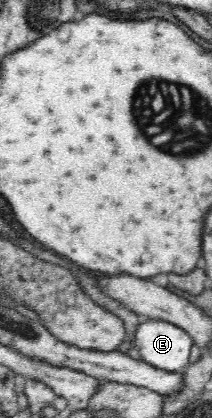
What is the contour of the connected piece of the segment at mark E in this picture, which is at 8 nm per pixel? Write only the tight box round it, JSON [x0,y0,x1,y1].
[134,318,194,372]

